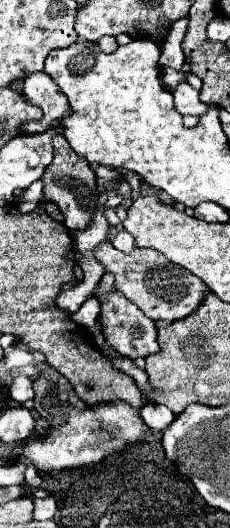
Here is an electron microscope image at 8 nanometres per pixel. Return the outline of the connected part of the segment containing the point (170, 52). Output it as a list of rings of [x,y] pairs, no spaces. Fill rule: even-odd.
[[[183,18],[183,20],[177,20],[171,30],[169,30],[169,36],[163,40],[161,44],[161,58],[159,58],[159,64],[161,66],[171,66],[178,71],[182,71],[183,62],[185,62],[185,54],[181,50],[181,40],[183,40],[183,34],[185,34],[185,28],[187,28],[189,20]]]

